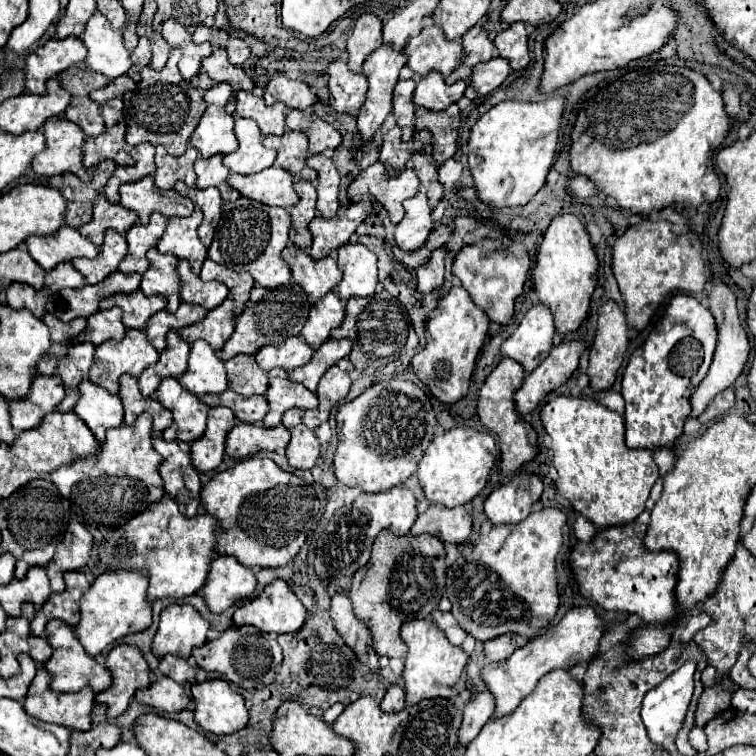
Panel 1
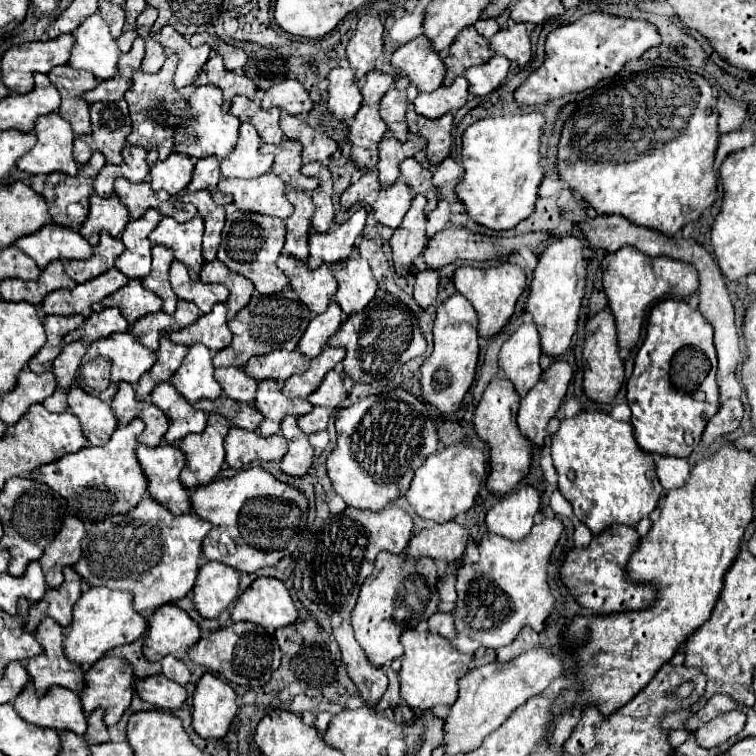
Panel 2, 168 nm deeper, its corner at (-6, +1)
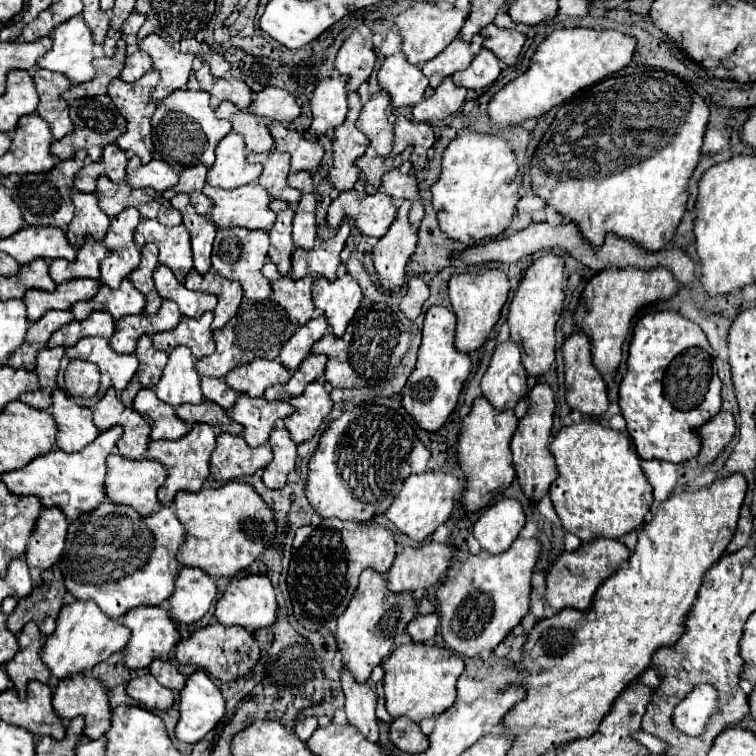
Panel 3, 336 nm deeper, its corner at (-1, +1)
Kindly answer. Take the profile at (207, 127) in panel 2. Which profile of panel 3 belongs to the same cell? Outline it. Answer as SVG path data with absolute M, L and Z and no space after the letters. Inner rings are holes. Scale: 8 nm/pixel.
M180 89L162 99L152 117L152 133L154 133L154 157L170 163L174 169L190 167L190 165L206 165L214 163L214 149L220 139L224 139L232 125L230 121L218 119L208 105L210 93L206 91L188 91Z

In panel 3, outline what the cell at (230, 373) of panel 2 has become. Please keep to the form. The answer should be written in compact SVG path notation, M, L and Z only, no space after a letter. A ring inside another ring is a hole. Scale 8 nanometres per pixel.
M202 377L200 385L202 385L204 399L220 405L222 409L230 409L230 405L236 403L238 393L234 389L230 389L228 385L224 385L224 381L214 379L214 377Z

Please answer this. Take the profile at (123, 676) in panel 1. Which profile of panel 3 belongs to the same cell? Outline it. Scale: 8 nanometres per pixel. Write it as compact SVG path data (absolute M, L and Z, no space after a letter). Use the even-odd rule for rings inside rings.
M88 673L62 679L52 691L52 705L60 719L84 717L84 737L98 739L110 729L110 705L104 685Z

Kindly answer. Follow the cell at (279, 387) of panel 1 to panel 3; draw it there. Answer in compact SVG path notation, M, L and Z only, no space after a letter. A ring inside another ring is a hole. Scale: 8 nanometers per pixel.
M238 395L238 401L228 411L228 417L244 427L242 437L250 447L260 447L268 443L270 431L276 423L292 413L294 407L288 405L288 401L266 401L264 397L250 399L248 395Z

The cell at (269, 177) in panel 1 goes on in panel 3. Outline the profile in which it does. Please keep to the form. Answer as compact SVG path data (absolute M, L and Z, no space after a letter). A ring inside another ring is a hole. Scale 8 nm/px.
M250 183L238 189L218 189L206 185L202 193L212 201L210 219L216 227L246 227L270 231L276 215L270 211L270 197L258 183Z

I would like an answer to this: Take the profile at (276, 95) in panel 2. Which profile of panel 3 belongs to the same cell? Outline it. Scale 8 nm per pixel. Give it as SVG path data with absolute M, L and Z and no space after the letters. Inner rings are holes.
M276 87L262 89L248 107L248 111L282 123L290 123L300 115L300 107L296 105L296 99L288 91Z

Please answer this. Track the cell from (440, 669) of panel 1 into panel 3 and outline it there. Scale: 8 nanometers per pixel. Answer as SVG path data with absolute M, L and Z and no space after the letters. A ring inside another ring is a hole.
M408 643L392 651L392 655L382 663L384 667L384 697L388 713L398 717L408 717L414 723L422 719L436 719L440 713L450 709L456 701L456 681L464 671L464 661L460 655L446 647Z

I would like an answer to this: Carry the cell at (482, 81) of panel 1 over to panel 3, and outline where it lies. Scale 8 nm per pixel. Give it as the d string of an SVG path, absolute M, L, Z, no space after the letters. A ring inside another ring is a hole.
M480 49L480 53L474 55L470 67L454 73L452 81L466 89L486 89L498 79L498 75L500 75L498 57L488 49Z

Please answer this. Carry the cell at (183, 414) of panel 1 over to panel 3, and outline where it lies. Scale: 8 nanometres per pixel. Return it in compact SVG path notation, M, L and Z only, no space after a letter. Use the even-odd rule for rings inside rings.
M142 389L132 401L132 409L138 411L142 417L146 417L150 425L150 439L168 439L168 441L178 441L188 433L188 425L180 421L174 413L172 405L166 405L156 397L152 389Z

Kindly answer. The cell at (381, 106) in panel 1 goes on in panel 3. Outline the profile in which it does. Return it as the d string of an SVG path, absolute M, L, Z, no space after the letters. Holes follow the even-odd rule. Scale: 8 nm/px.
M358 93L348 95L348 115L346 121L336 127L332 149L334 149L334 165L330 169L330 183L336 191L348 191L358 181L360 171L354 167L354 161L364 155L368 149L368 139L356 129L356 119L362 111L362 103Z

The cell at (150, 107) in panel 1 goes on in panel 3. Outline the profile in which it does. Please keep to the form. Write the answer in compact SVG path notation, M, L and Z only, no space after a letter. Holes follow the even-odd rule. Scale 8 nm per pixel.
M152 69L140 81L134 81L134 83L124 83L122 79L114 79L114 81L110 81L110 89L108 89L110 99L114 101L114 105L118 107L118 111L122 113L122 117L128 123L126 125L126 133L122 137L118 137L116 143L118 143L118 147L122 151L138 155L142 163L148 163L150 155L154 151L154 147L152 147L152 133L150 133L150 117L152 117L156 107L150 107L152 105L150 93L156 87L156 83L158 83L158 73L156 73L156 69Z

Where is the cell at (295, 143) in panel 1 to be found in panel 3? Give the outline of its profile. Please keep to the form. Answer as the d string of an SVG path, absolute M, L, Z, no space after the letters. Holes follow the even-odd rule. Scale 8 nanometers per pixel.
M274 149L266 155L248 155L248 161L262 165L262 175L258 183L270 193L272 199L286 201L288 205L296 205L302 197L298 189L292 189L286 185L286 177L290 173L290 155L288 153L276 153Z

